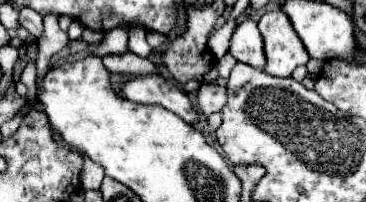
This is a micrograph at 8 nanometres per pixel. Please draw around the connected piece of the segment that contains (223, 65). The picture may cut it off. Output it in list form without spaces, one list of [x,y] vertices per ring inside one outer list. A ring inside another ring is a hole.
[[[227,52],[221,60],[217,60],[217,70],[219,70],[219,78],[221,80],[227,80],[229,78],[229,72],[231,72],[231,68],[237,64],[237,60]]]

